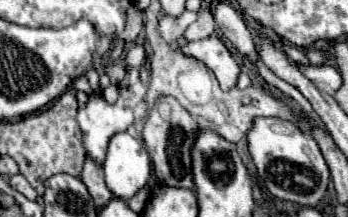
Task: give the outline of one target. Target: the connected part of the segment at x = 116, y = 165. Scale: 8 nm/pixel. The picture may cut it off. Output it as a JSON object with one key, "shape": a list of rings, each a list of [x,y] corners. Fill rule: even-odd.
{"shape":[[[116,133],[110,139],[104,161],[104,177],[108,189],[116,197],[128,201],[150,181],[150,175],[152,163],[142,141],[130,133]]]}

